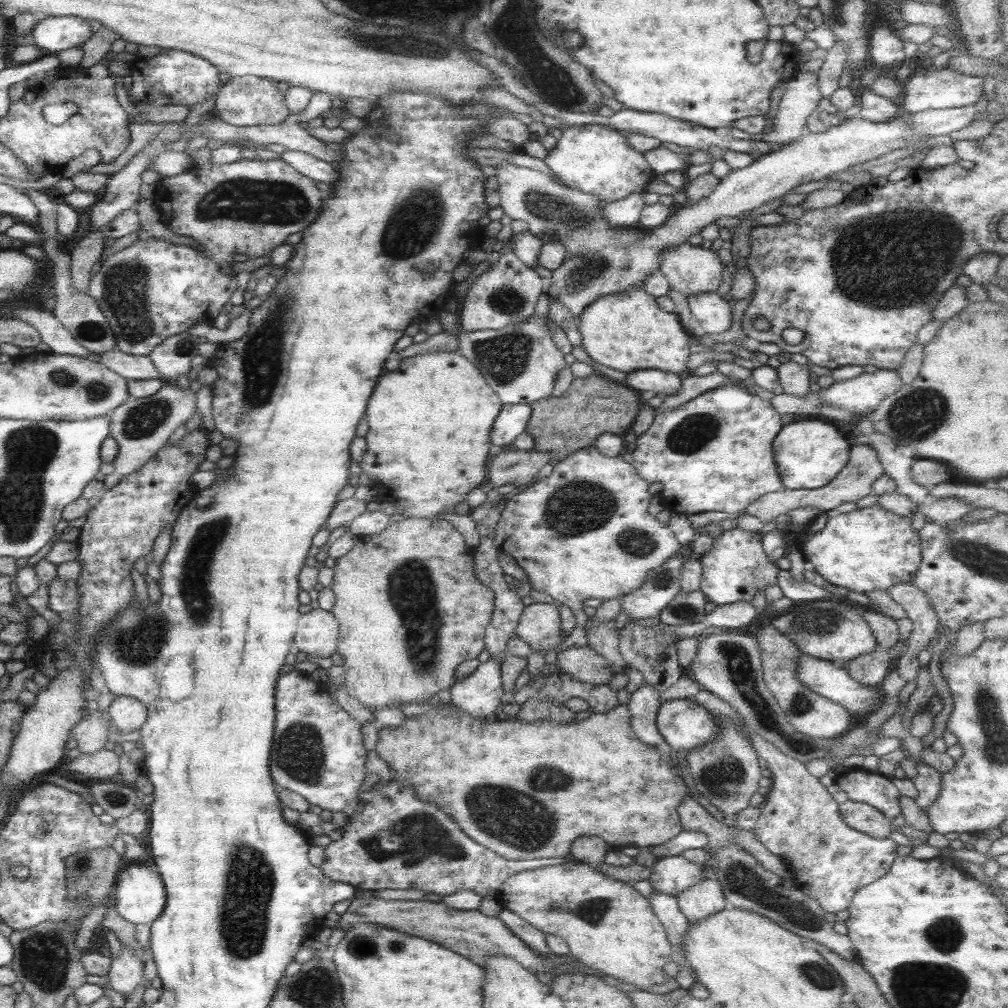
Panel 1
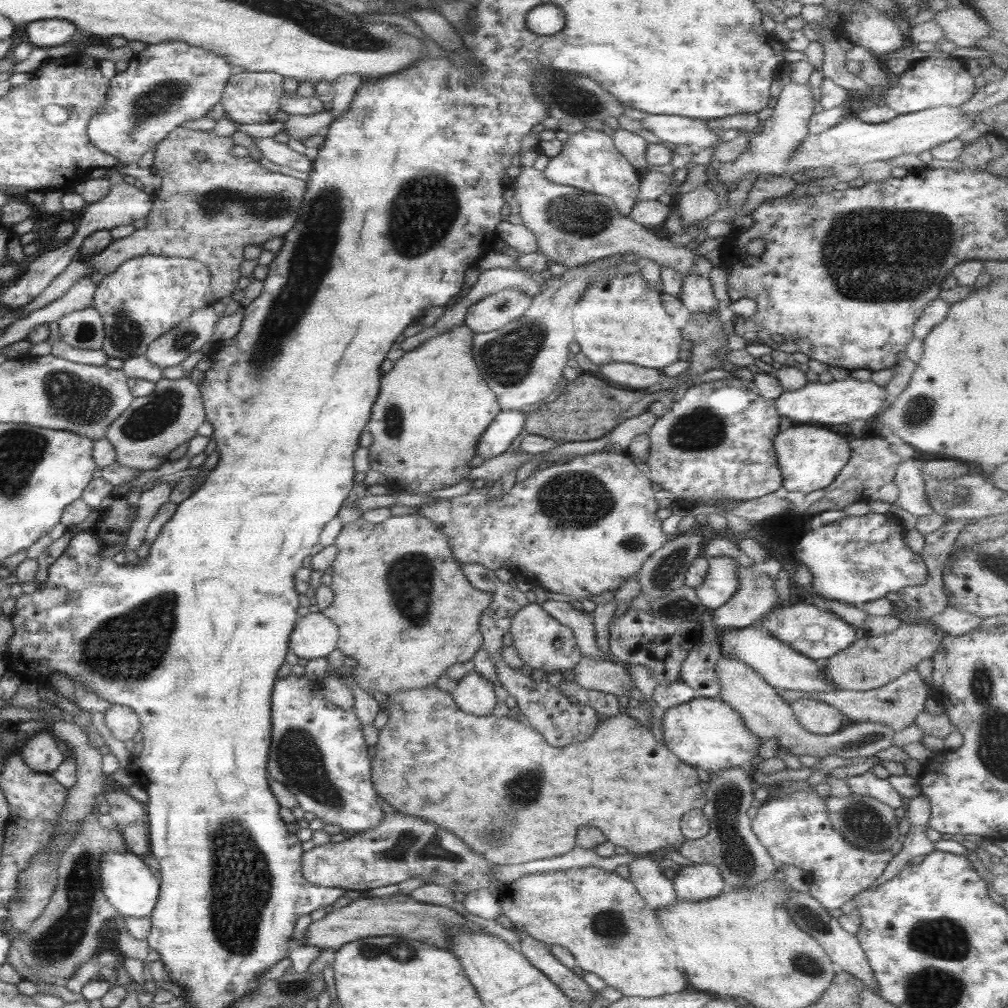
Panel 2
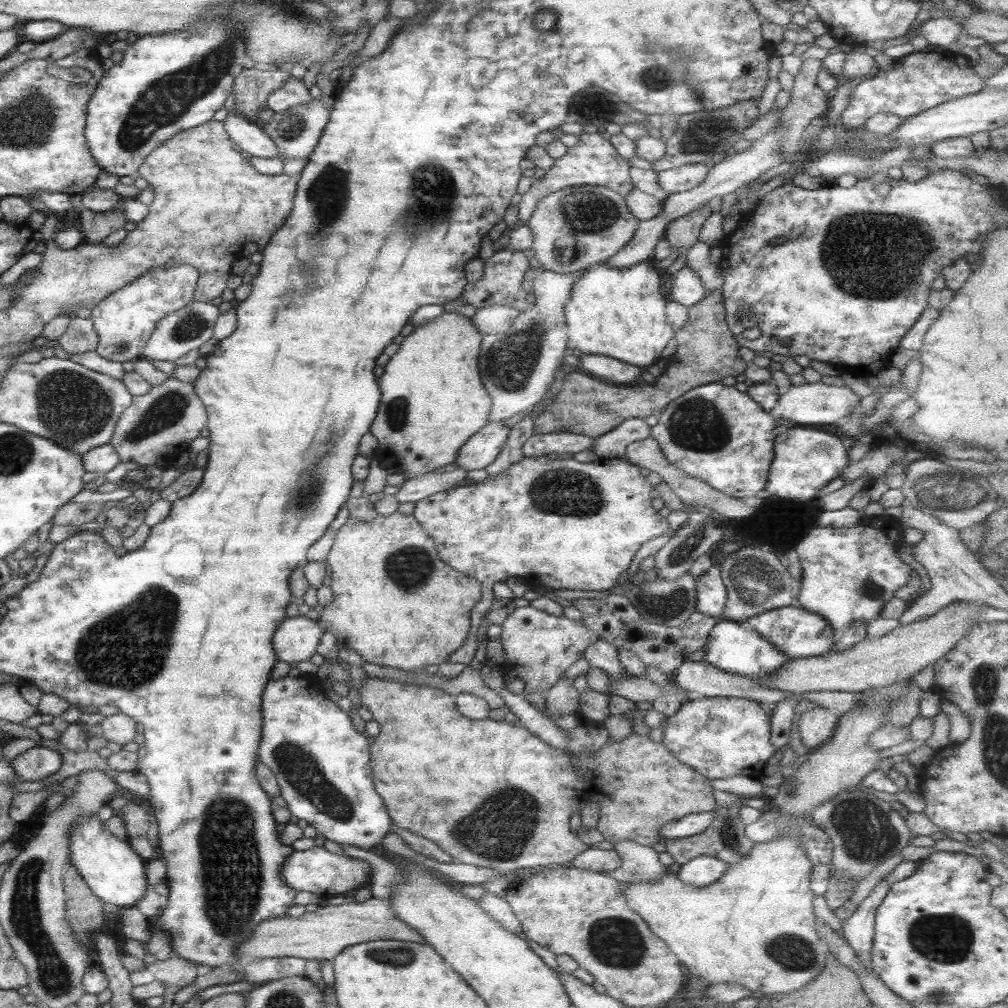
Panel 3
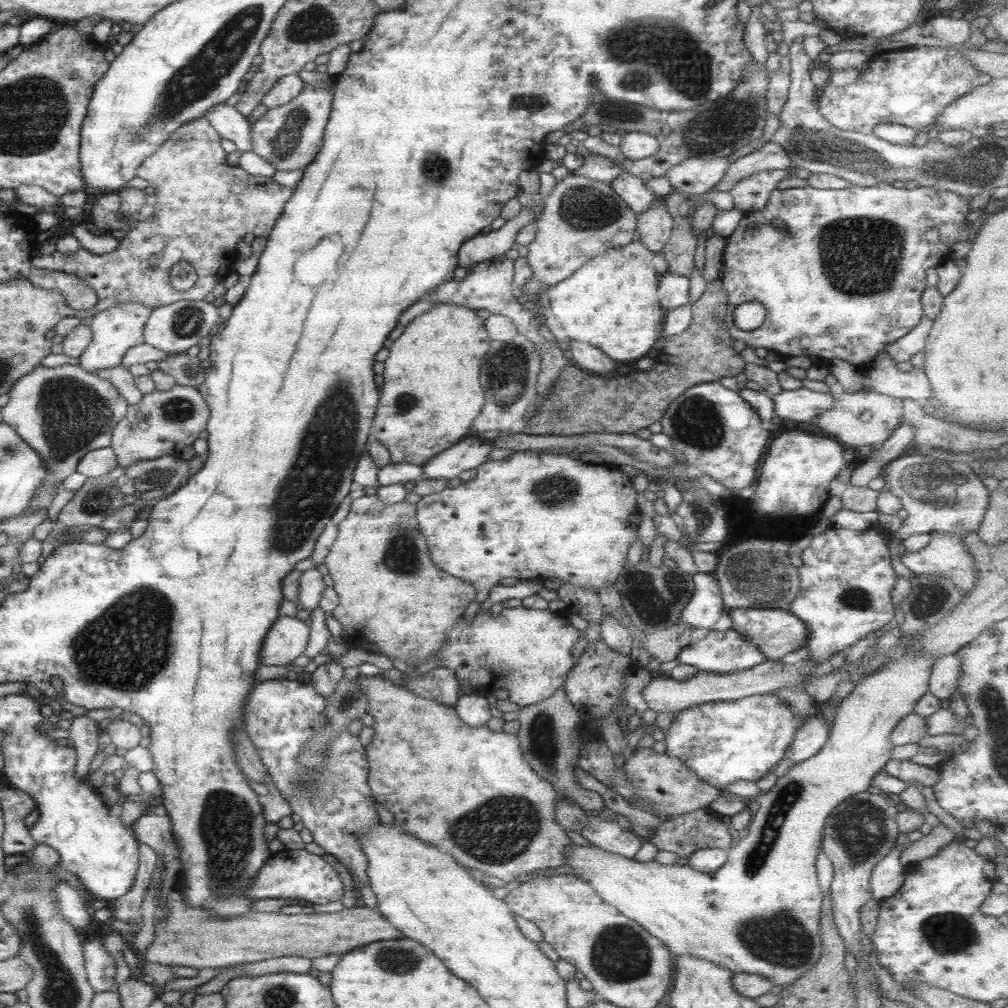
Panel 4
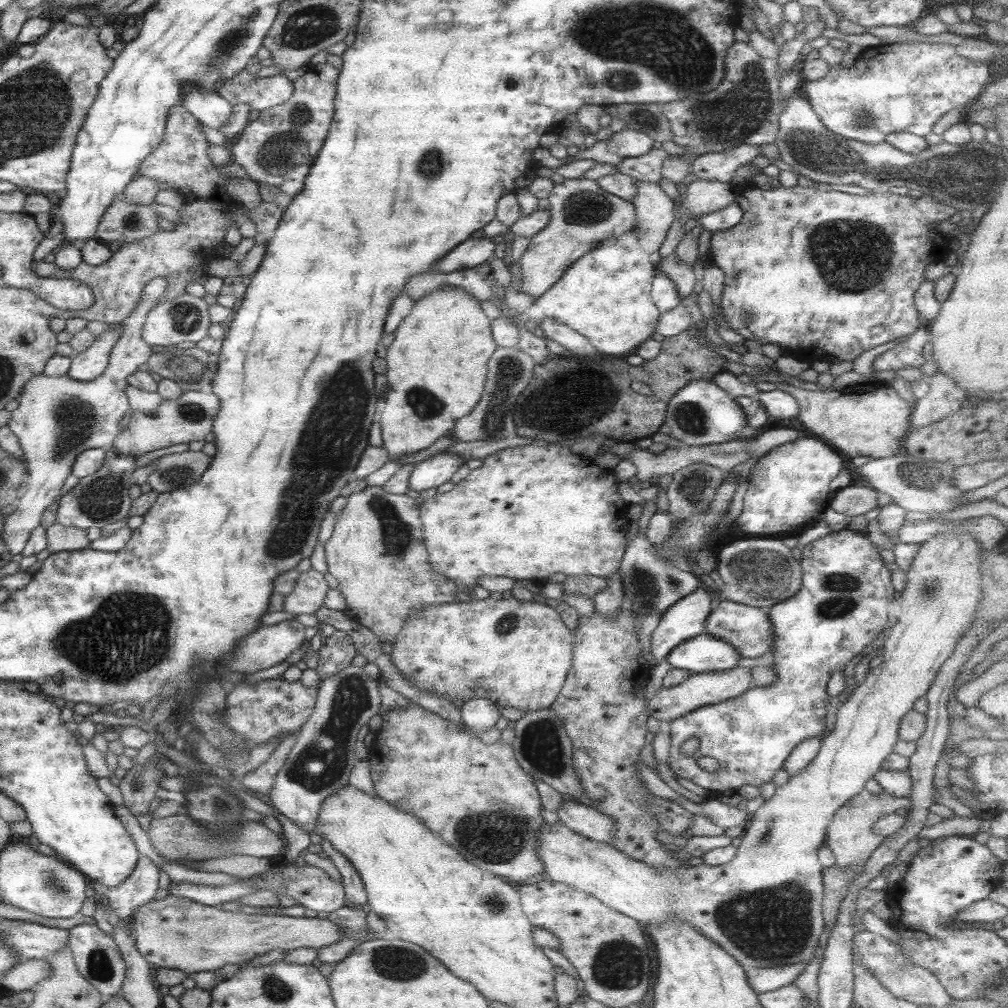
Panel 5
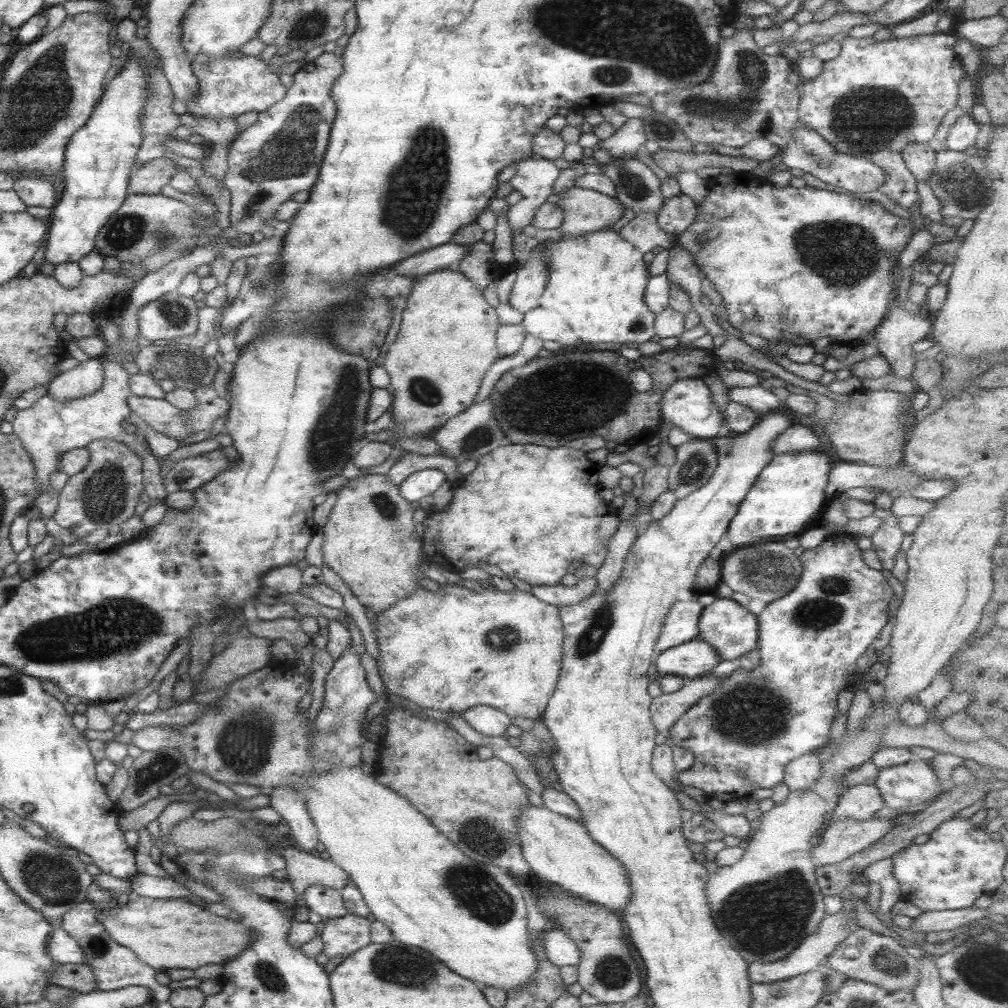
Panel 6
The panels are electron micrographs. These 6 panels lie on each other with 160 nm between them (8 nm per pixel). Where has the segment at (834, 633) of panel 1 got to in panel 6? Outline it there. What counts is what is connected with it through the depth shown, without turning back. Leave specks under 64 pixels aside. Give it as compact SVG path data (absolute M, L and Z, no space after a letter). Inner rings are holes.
M717 598L702 607L697 626L697 639L715 650L719 662L734 661L741 655L752 653L757 645L757 619L751 611L734 600Z

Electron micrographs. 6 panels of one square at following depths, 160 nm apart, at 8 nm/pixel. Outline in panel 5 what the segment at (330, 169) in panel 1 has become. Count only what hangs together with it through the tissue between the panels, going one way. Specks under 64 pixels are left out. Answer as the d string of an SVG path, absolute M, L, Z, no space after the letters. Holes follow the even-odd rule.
M182 82L181 106L202 126L219 130L229 118L231 105L215 91L193 88Z

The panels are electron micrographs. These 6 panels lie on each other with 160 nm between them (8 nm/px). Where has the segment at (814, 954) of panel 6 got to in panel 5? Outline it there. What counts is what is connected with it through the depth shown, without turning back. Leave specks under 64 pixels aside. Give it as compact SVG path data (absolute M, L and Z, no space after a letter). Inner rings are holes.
M810 960L789 966L751 967L744 970L744 973L747 977L747 984L755 994L771 992L772 989L781 988L783 985L793 982L809 962Z

